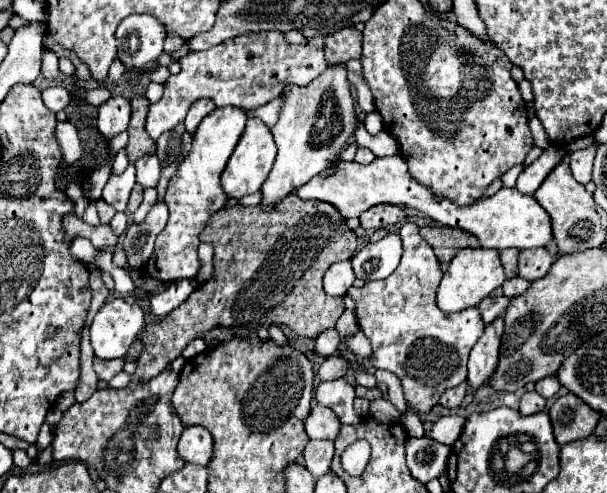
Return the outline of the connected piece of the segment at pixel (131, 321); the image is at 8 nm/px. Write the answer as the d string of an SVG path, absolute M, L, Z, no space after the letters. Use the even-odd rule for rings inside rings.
M123 297L107 301L91 323L91 345L95 357L123 357L143 327L145 317L137 305L129 305Z

